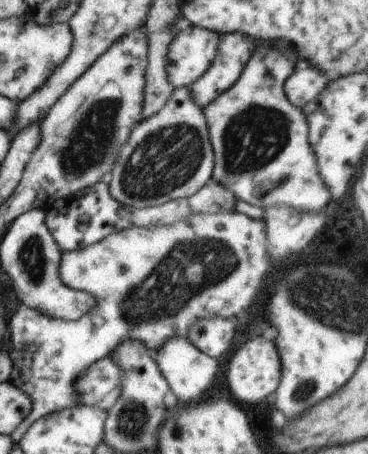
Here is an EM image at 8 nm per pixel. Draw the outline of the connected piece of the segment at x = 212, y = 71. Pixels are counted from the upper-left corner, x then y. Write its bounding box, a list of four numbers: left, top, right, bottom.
[188,31,255,108]

